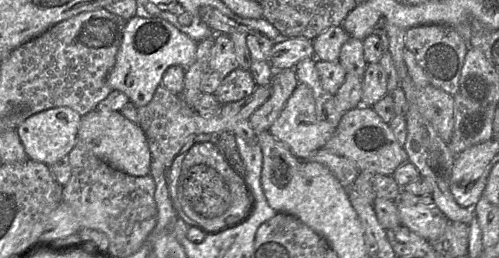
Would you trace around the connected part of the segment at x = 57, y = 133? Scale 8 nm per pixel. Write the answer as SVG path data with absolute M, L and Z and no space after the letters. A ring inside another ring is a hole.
M60 106L36 113L22 122L17 132L29 159L53 165L68 156L78 142L82 116L70 107Z

